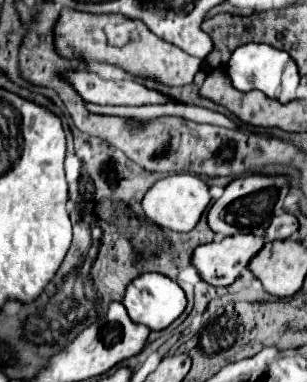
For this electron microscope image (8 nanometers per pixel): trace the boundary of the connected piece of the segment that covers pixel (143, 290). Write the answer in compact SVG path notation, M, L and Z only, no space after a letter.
M142 273L128 283L122 305L126 307L126 313L134 323L142 323L150 329L160 331L166 329L176 317L182 315L182 311L186 309L186 295L182 287L170 277L162 273Z

